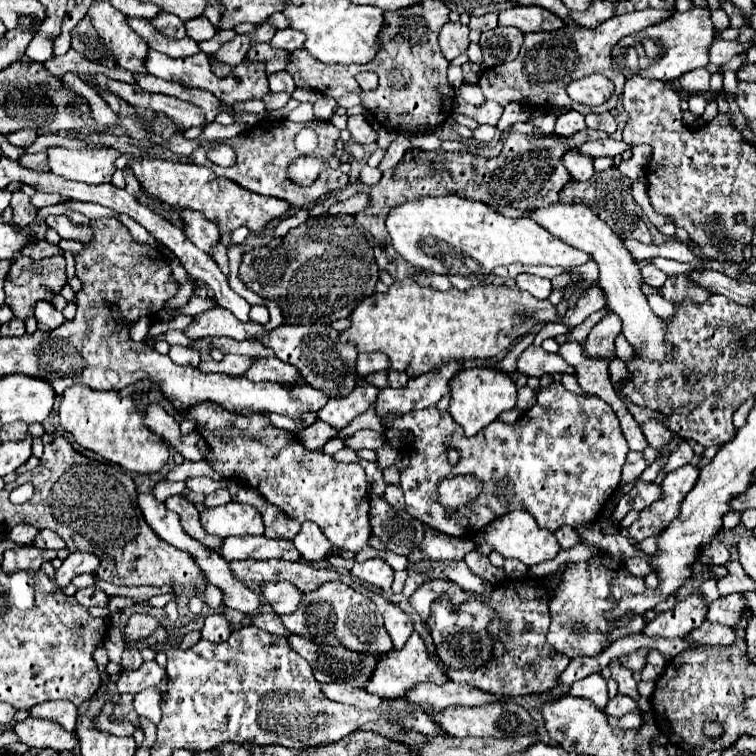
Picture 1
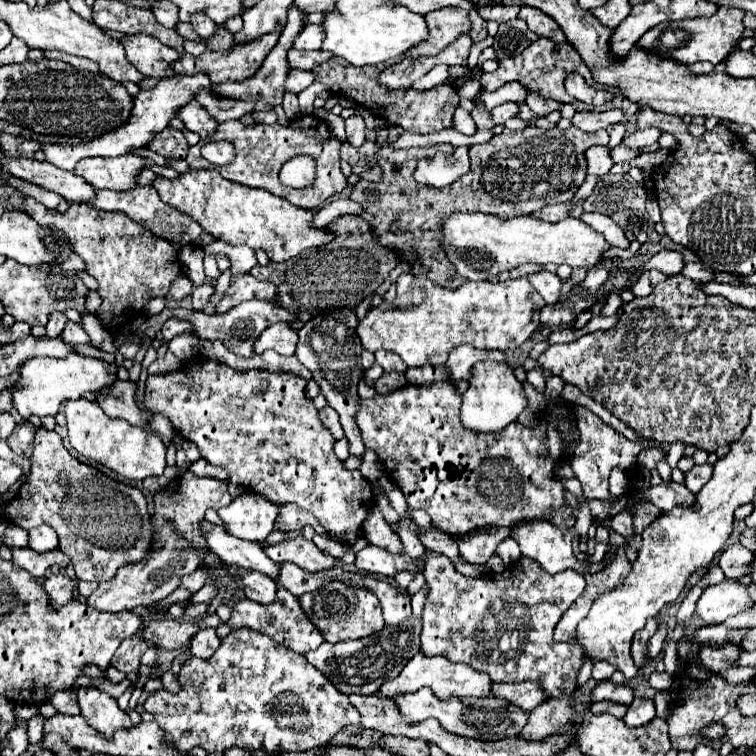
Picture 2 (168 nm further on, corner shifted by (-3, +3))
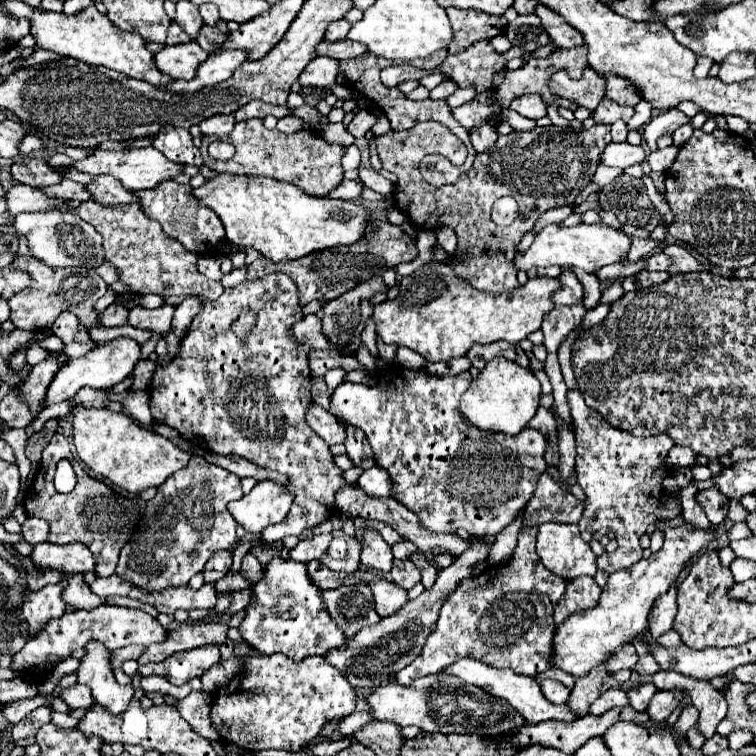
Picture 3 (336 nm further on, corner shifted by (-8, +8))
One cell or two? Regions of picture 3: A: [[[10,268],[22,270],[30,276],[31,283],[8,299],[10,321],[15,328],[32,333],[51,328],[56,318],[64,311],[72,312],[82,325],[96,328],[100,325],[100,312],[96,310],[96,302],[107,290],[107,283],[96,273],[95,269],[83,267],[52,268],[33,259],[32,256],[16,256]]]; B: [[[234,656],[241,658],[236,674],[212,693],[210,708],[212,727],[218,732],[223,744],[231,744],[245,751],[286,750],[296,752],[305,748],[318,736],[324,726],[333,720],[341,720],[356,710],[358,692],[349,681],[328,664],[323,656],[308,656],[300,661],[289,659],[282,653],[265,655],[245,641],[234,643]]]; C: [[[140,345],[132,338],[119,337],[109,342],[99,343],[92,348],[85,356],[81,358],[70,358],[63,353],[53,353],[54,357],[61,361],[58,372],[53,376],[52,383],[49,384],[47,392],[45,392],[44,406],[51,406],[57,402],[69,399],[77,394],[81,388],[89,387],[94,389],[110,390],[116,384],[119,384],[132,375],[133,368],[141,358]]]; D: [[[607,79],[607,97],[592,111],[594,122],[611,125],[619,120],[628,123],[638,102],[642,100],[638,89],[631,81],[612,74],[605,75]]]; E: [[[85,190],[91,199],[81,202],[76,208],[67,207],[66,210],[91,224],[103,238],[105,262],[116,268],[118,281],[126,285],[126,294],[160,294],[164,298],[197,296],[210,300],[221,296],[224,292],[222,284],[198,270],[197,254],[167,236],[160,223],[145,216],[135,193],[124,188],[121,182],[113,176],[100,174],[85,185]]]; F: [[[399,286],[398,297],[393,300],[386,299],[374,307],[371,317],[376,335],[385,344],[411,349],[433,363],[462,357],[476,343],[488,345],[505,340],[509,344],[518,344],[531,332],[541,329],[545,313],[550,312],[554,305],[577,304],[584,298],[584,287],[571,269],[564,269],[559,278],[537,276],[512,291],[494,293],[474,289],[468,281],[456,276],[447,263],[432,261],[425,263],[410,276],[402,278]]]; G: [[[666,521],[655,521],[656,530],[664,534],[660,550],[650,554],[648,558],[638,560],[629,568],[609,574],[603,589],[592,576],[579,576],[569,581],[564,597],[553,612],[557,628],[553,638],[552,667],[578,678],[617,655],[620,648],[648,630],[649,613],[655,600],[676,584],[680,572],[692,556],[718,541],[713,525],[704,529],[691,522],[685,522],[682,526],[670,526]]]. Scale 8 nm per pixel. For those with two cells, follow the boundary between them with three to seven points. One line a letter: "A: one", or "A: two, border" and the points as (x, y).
A: one
B: one
C: one
D: two, border (607, 96), (619, 104), (633, 106)
E: two, border (90, 199), (103, 204), (136, 203)
F: two, border (559, 278), (560, 286), (550, 298), (555, 304)
G: two, border (601, 589), (596, 605), (589, 609), (577, 611), (557, 625)

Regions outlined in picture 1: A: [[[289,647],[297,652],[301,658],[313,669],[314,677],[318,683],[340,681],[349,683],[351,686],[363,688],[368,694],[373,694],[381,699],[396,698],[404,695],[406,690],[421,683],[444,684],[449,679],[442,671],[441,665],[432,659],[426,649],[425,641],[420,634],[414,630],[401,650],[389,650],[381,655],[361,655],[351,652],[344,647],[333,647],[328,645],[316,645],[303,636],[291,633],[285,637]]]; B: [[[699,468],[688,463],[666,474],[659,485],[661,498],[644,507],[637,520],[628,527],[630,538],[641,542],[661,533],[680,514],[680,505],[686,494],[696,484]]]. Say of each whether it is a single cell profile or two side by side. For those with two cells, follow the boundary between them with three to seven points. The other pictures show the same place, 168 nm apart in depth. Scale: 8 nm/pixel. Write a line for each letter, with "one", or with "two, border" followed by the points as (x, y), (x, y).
A: two, border (379, 655), (371, 672), (363, 689)
B: one

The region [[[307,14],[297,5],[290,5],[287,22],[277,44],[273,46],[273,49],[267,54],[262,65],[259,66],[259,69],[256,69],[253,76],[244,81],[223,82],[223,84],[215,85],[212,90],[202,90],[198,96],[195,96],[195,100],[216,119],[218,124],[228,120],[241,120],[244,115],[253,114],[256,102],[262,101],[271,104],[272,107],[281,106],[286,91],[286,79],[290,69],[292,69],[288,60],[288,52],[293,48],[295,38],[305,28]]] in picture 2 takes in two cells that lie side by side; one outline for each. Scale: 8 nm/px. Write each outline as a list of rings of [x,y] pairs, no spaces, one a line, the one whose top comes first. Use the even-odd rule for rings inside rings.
[[[290,5],[287,22],[284,25],[284,29],[277,40],[277,44],[273,46],[270,53],[263,60],[259,69],[256,69],[256,73],[244,81],[227,81],[223,84],[215,85],[212,88],[212,96],[215,99],[226,100],[240,100],[244,102],[264,102],[271,104],[272,107],[281,106],[283,96],[285,95],[285,83],[290,72],[290,62],[288,60],[288,52],[293,48],[295,38],[305,28],[307,21],[307,14],[302,9],[299,9],[297,5]]]
[[[202,90],[195,100],[203,106],[218,124],[228,120],[241,120],[244,115],[253,114],[256,102],[215,99],[212,90]]]

